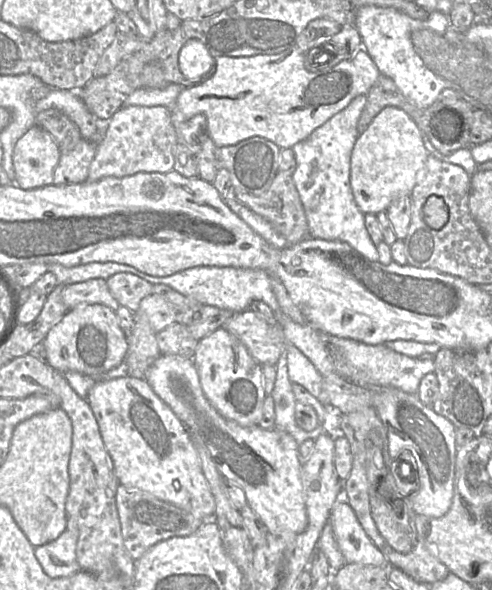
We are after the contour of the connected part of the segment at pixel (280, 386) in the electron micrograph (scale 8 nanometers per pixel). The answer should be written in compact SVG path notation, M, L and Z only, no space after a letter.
M286 347L283 348L281 356L274 365L276 368L276 380L270 395L274 403L274 428L291 434L300 445L307 439L316 440L323 434L324 427L318 425L312 430L305 431L299 428L295 421L294 410L297 402L292 390L293 383L288 376L286 349Z

